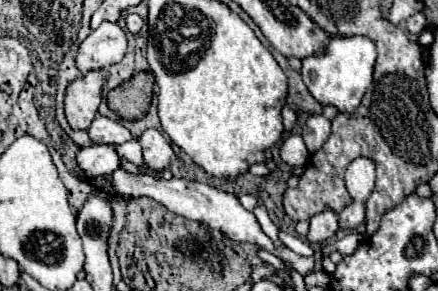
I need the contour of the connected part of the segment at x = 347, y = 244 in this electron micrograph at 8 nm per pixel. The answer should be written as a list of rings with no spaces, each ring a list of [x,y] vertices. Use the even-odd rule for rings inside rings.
[[[358,232],[340,236],[336,242],[332,244],[322,245],[322,256],[329,256],[332,252],[338,251],[342,256],[352,256],[356,252],[356,248],[364,242],[364,236]]]

